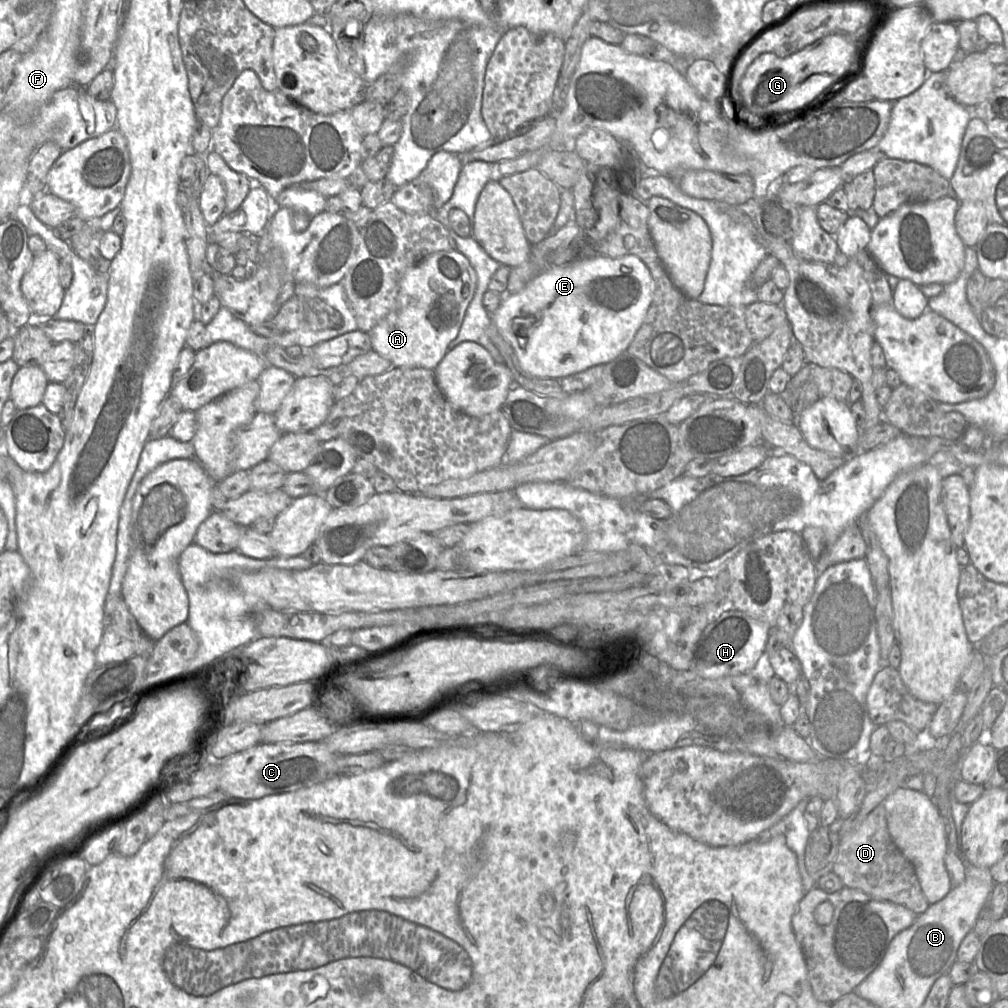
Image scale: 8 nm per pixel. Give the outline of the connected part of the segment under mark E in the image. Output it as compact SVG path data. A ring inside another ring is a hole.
M585 251L581 256L548 266L515 294L503 295L491 323L513 350L522 370L537 378L559 380L605 365L625 352L645 320L654 294L648 267L635 255L619 258Z

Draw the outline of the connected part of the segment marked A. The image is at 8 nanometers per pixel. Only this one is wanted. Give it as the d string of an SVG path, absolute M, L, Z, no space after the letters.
M457 250L451 251L440 251L428 255L422 259L419 263L409 268L401 282L400 289L397 298L397 304L395 308L379 322L370 332L369 336L371 339L372 350L380 354L382 357L389 360L393 367L421 367L430 370L434 370L440 361L444 358L447 353L447 347L451 341L453 341L459 333L466 309L474 297L477 287L477 275L469 260Z

